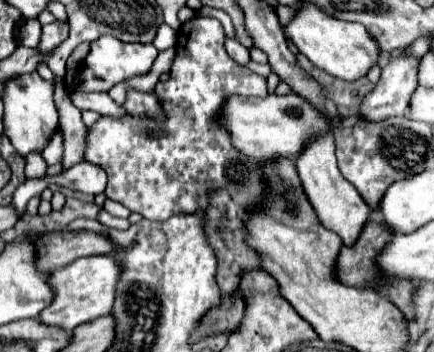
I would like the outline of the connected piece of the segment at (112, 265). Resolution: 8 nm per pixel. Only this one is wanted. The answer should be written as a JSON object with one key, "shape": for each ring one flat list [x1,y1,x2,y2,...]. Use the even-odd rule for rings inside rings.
{"shape":[[113,256,79,258,73,264,55,270,49,276,49,284,53,288,53,302,39,314,39,320,43,324,71,332,79,324,107,316,115,300,117,280,119,280,119,262]]}

